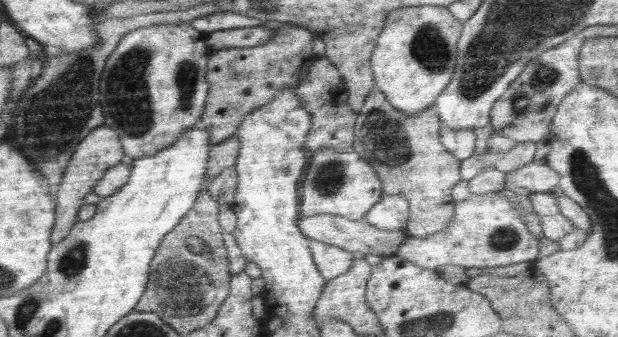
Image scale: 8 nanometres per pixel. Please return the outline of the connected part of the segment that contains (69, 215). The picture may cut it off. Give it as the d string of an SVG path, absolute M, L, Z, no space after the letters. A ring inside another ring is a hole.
M102 125L95 127L79 144L73 152L64 174L61 176L61 184L56 193L57 211L55 213L55 228L51 234L51 242L57 244L64 240L72 226L78 221L77 212L82 207L83 198L93 190L93 186L103 178L108 168L121 163L124 148L121 141L112 128Z

